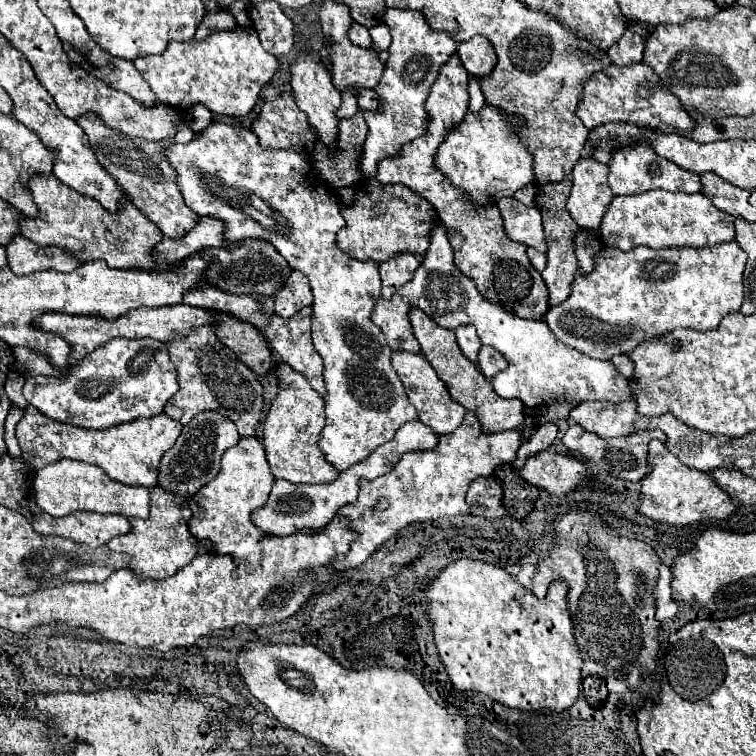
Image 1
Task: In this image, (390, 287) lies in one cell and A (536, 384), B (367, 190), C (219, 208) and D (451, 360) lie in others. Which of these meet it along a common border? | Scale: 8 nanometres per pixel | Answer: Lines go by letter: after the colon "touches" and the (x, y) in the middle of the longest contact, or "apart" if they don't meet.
A: touches (404, 284)
B: touches (398, 254)
C: touches (380, 279)
D: apart

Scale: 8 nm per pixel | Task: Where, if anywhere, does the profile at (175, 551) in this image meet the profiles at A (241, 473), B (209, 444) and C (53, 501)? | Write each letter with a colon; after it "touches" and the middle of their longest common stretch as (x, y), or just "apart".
A: touches (188, 522)
B: touches (171, 493)
C: touches (149, 509)

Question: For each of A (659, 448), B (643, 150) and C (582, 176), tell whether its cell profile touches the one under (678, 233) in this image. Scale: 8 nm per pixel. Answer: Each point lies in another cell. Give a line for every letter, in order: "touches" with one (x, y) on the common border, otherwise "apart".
A: apart
B: touches (658, 189)
C: touches (604, 212)

